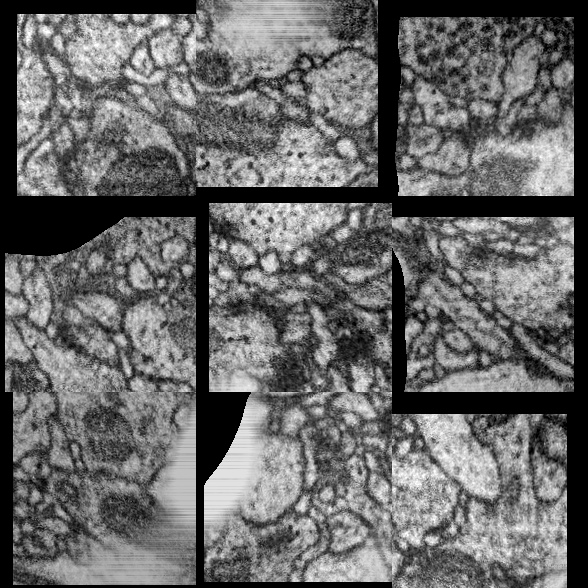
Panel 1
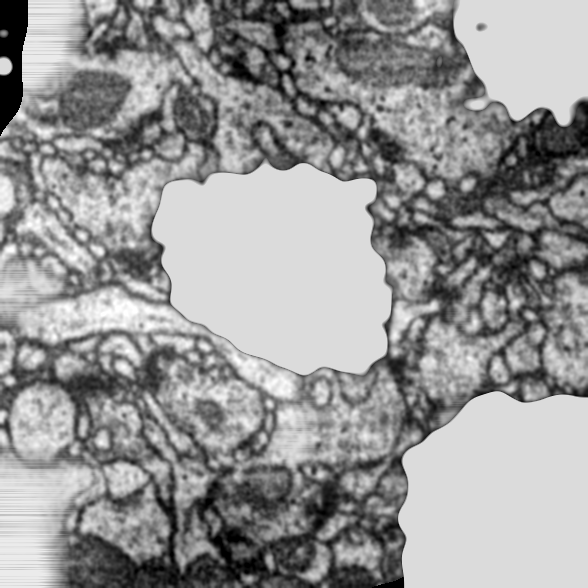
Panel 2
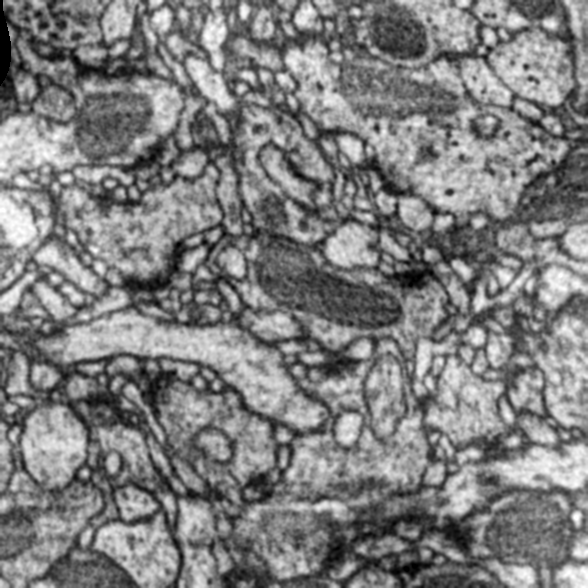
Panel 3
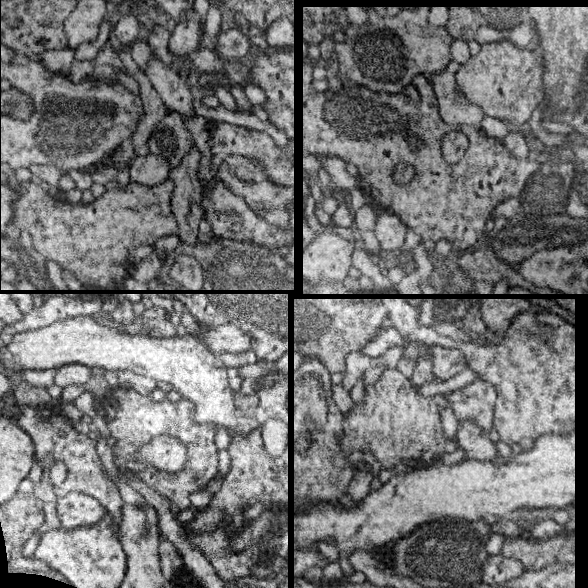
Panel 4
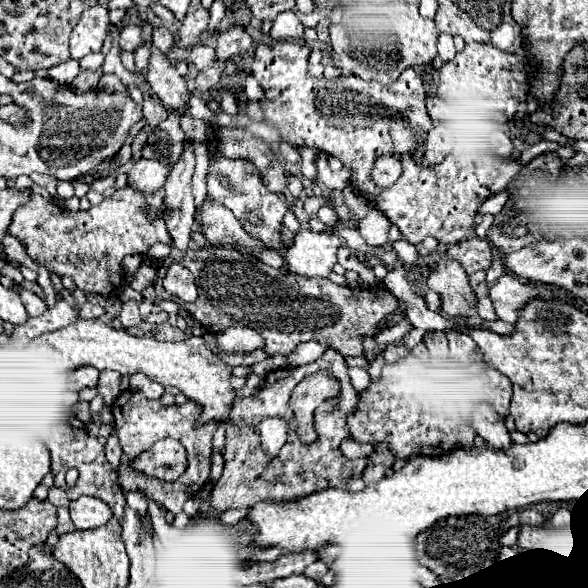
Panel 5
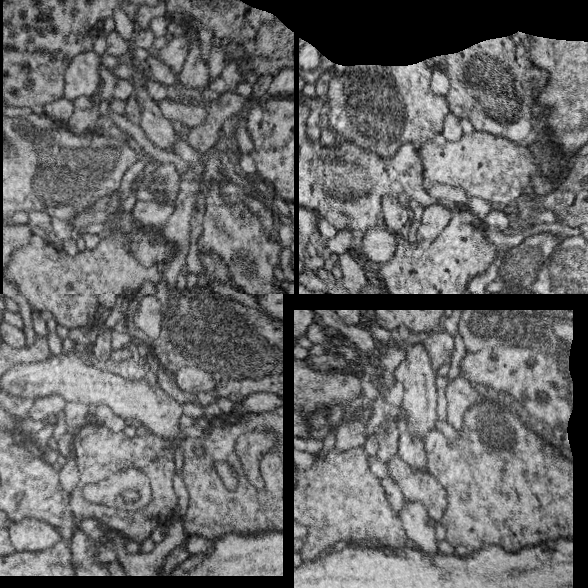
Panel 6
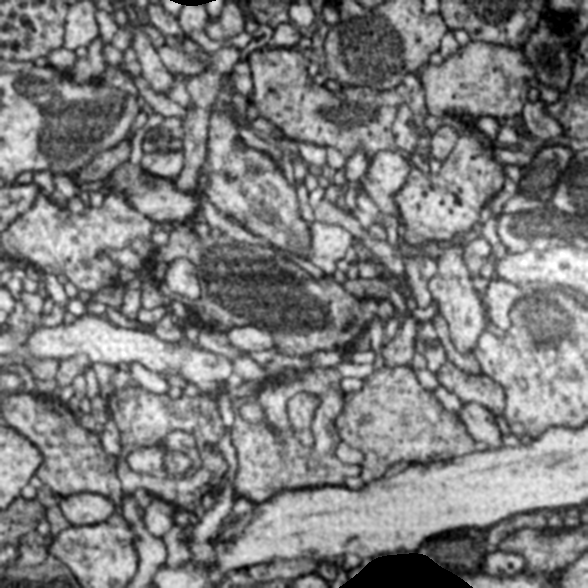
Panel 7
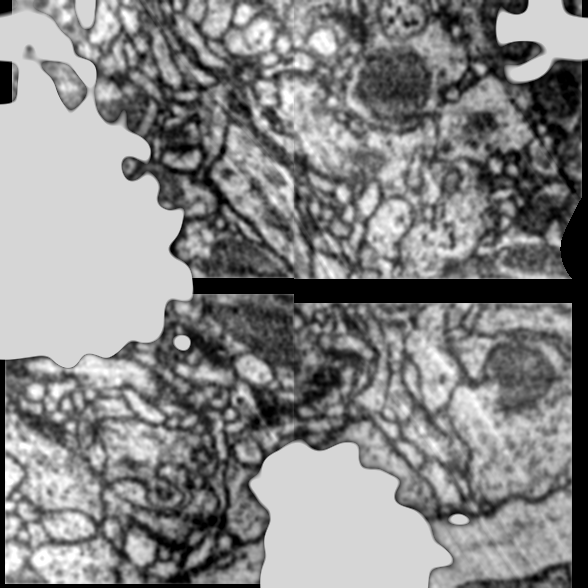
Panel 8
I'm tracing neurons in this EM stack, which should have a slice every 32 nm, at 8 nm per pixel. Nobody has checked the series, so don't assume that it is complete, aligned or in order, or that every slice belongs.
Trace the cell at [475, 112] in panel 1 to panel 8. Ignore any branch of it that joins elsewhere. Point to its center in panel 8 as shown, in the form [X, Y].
[86, 50]

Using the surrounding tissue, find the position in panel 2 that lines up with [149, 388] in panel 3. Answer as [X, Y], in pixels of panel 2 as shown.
[144, 364]

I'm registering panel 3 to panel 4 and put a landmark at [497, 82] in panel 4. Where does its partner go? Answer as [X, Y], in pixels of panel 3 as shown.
[529, 69]

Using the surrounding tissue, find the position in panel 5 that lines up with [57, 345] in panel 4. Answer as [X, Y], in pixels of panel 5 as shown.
[68, 350]

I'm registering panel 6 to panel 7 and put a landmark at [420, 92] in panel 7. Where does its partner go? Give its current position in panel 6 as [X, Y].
[415, 167]

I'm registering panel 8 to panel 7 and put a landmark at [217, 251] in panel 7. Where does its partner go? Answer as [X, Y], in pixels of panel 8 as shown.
[231, 249]

